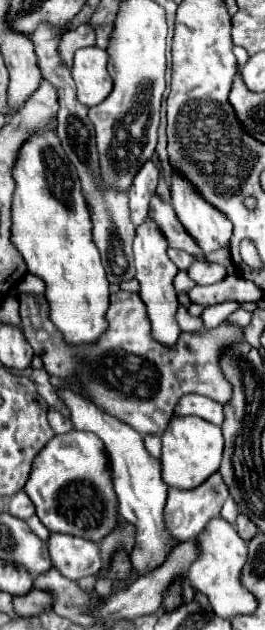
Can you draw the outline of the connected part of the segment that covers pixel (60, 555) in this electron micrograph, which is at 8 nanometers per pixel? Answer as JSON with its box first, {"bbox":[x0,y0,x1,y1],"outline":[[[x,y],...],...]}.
{"bbox":[47,534,103,580],"outline":[[[51,534],[47,544],[53,566],[71,580],[93,576],[103,566],[97,544],[85,538],[69,534]]]}

